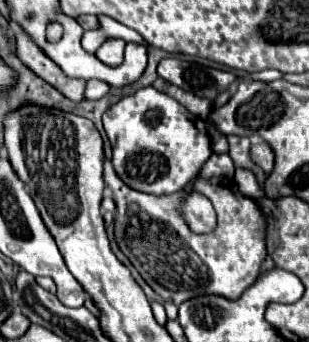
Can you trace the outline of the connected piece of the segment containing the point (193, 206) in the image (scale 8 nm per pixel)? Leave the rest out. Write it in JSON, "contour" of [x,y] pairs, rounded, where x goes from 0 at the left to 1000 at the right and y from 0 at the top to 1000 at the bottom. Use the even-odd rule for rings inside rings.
{"contour":[[[625,564],[605,576],[592,599],[592,635],[631,681],[683,681],[696,670],[696,617],[683,588],[670,588],[657,570]]]}

